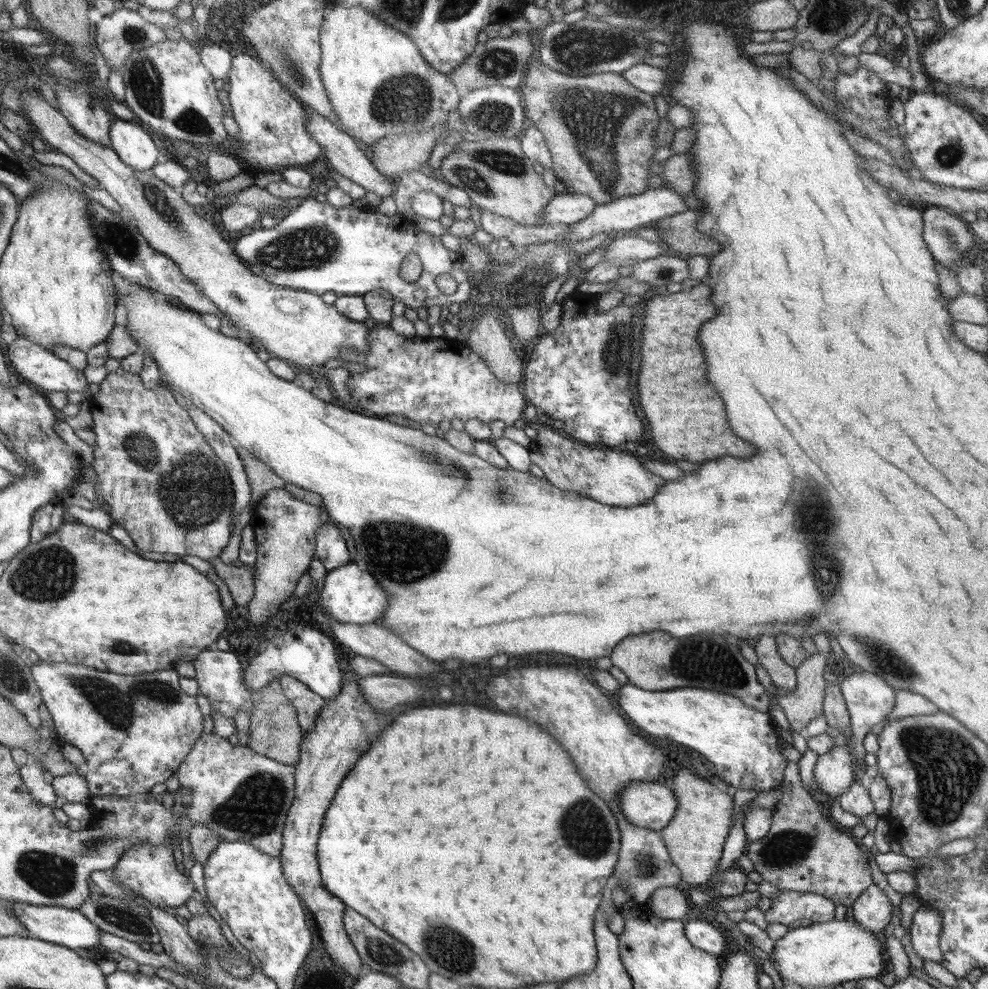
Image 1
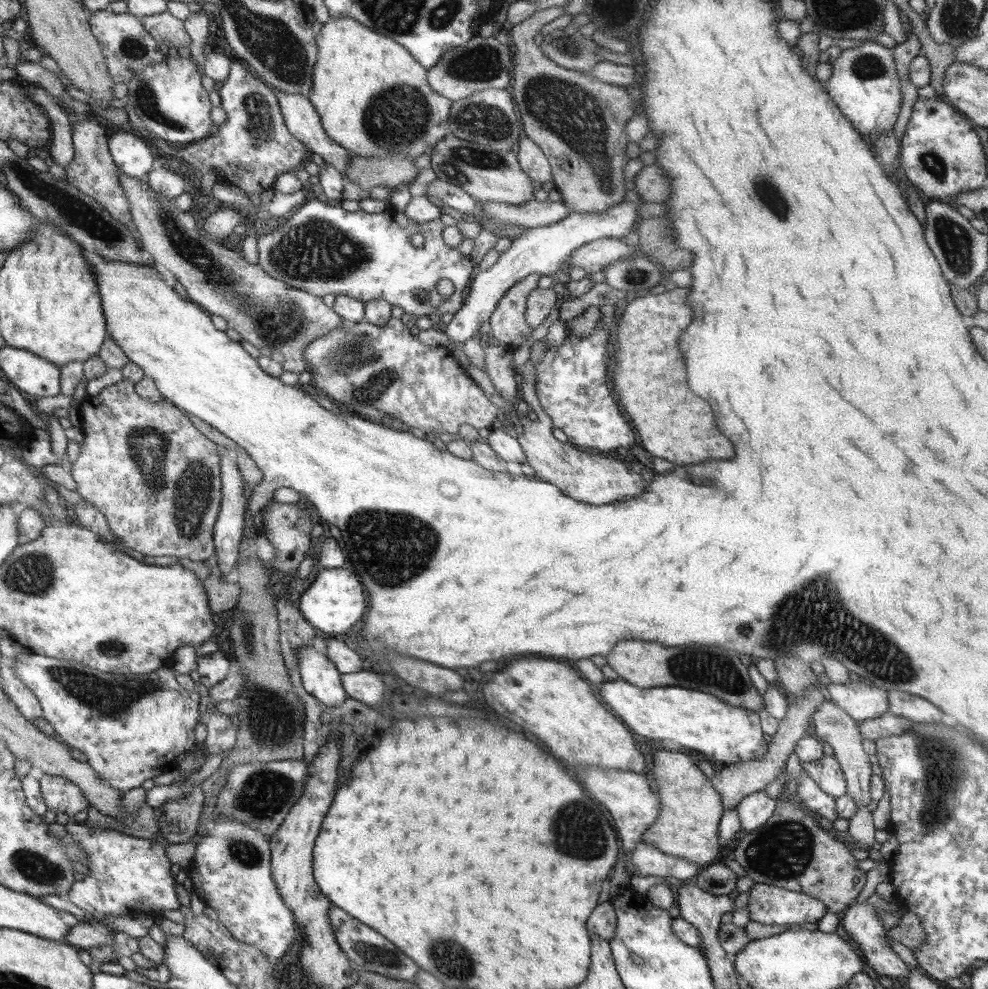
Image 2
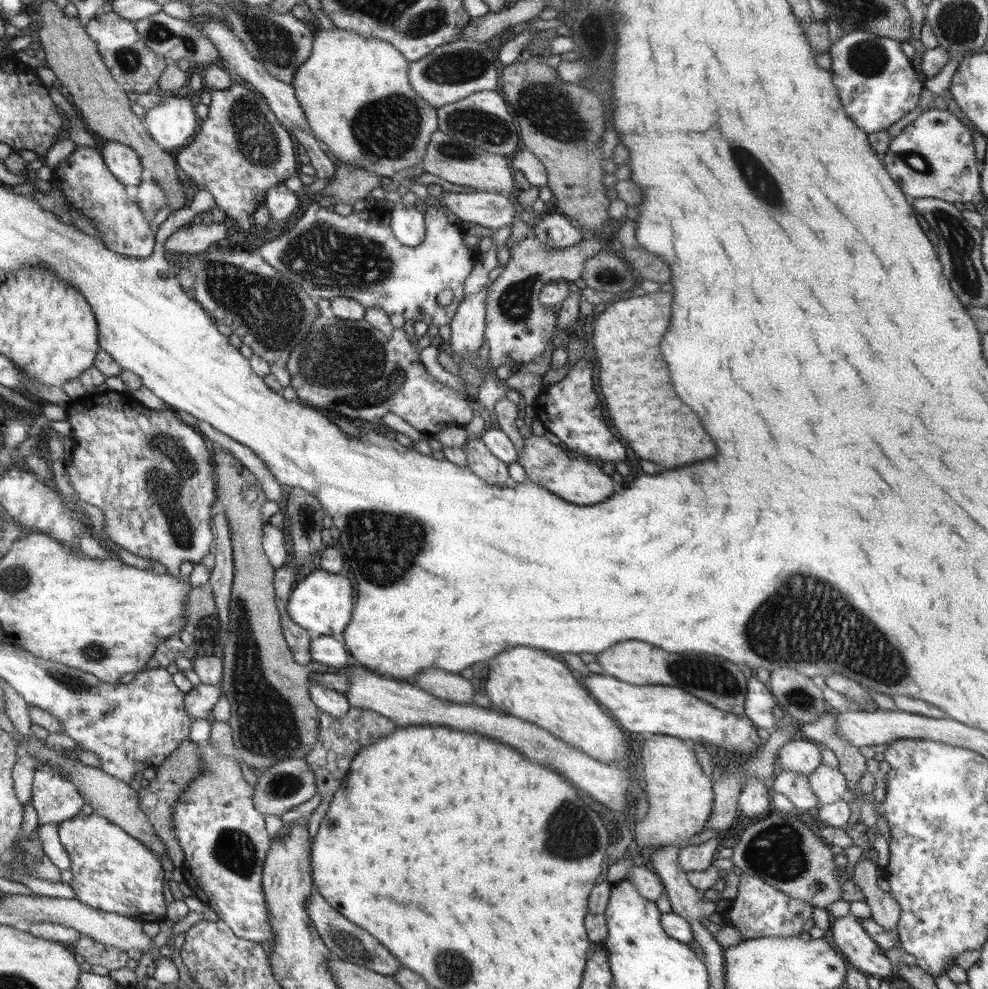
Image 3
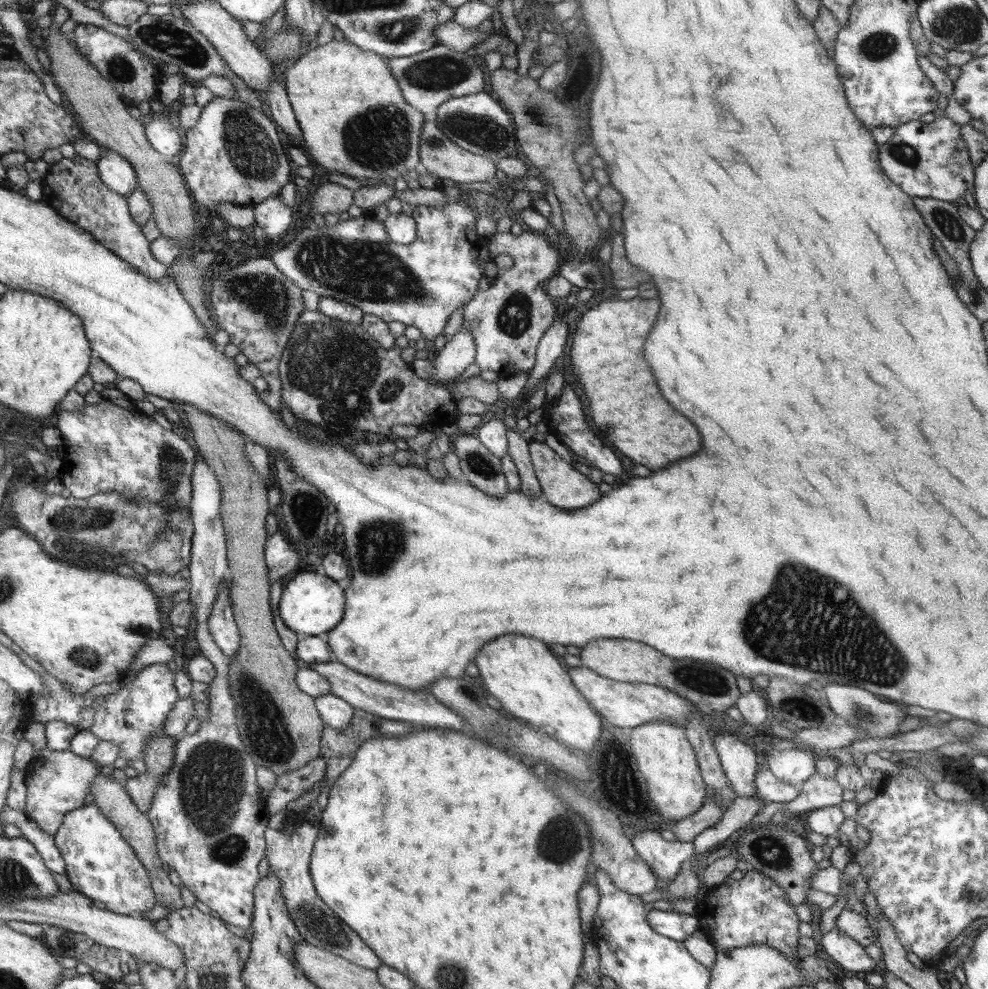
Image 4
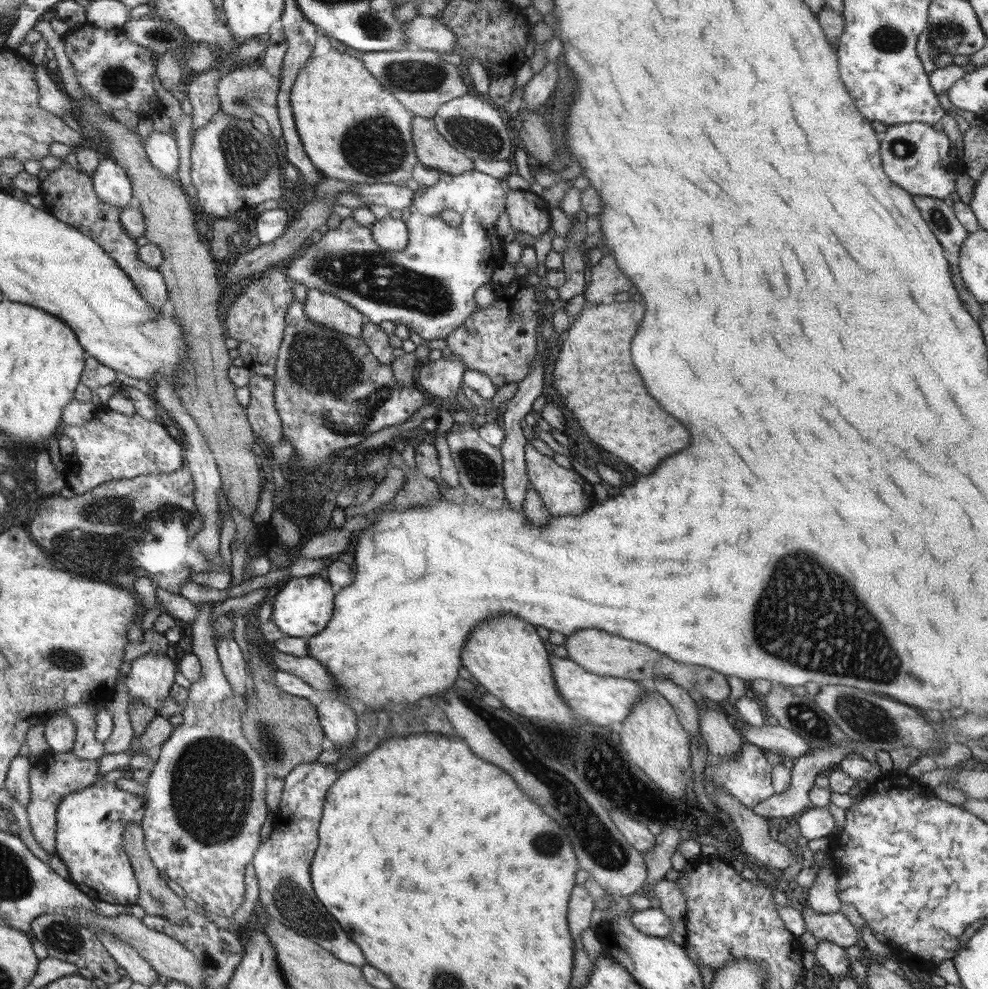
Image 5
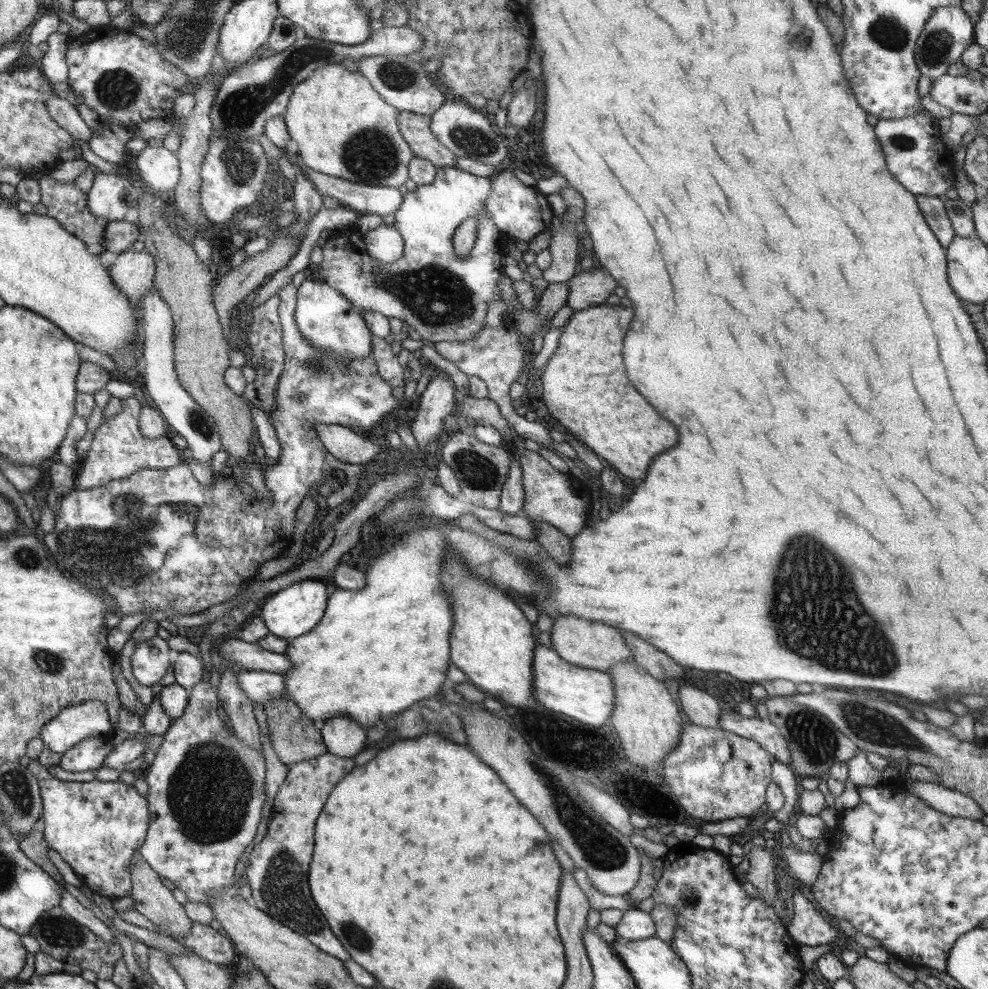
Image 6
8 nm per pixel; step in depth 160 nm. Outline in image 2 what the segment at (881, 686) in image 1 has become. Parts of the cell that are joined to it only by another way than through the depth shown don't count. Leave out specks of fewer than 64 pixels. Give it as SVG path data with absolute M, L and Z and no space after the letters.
M850 680L848 684L823 681L828 700L837 704L857 722L880 718L889 711L887 691L867 681Z

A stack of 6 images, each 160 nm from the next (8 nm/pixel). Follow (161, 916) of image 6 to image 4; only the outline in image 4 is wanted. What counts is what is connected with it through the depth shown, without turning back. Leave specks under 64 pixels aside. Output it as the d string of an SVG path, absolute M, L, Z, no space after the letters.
M102 770L96 775L89 793L94 796L93 802L97 804L97 807L120 829L121 835L132 847L132 851L136 853L136 857L144 865L146 872L149 873L153 891L157 893L157 903L167 906L171 911L182 908L185 902L182 902L182 898L180 898L180 886L174 886L168 880L168 874L164 872L164 866L162 866L162 858L158 857L157 833L154 832L153 823L149 820L147 814L142 813L136 807L130 795L126 792L125 786L116 782L109 770Z

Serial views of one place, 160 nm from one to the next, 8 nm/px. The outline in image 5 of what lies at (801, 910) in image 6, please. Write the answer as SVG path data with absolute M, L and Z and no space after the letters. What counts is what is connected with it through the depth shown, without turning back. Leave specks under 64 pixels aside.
M807 904L801 911L806 932L815 936L816 940L827 940L838 946L854 946L862 944L858 931L850 920L840 911L834 914L822 914L811 909Z

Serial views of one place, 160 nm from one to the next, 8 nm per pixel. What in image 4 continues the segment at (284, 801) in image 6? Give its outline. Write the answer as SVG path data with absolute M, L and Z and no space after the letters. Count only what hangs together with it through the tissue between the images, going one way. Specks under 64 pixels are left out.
M313 800L302 811L302 824L297 823L297 829L291 834L283 833L280 829L271 829L266 832L266 860L268 860L269 872L275 874L280 881L283 900L289 915L293 917L294 924L297 925L298 932L307 943L318 945L328 952L336 953L346 960L353 961L354 964L361 965L362 968L374 969L384 965L380 957L364 940L358 936L354 929L350 928L341 918L336 918L333 910L325 903L316 891L313 883L309 862L314 848L314 843L318 838L320 828L320 817L323 813L317 800Z

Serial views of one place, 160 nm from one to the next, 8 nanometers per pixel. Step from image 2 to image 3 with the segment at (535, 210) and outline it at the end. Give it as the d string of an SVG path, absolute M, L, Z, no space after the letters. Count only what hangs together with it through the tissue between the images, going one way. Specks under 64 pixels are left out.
M467 190L465 193L446 191L437 196L437 202L440 206L449 208L449 211L453 212L460 220L492 229L494 232L512 224L514 215L519 214L522 208L518 206L515 198L496 191L469 192Z

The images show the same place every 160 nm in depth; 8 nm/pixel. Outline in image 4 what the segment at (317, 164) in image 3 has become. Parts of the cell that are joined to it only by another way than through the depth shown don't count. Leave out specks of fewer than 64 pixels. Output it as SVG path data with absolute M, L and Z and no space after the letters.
M274 79L267 90L268 94L264 100L269 118L278 124L291 143L296 142L296 145L303 145L304 137L302 137L300 125L289 102L284 84Z

